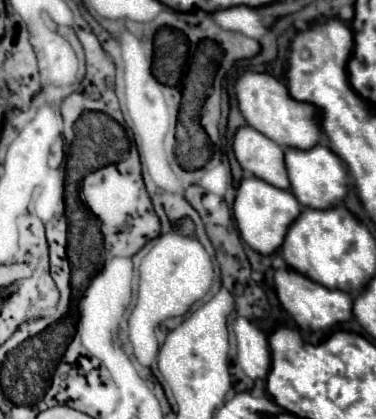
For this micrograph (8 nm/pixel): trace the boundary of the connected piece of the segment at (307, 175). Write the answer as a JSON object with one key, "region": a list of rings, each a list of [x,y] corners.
{"region":[[[314,146],[310,150],[286,150],[286,168],[290,176],[290,192],[302,206],[308,208],[332,208],[332,204],[344,204],[348,186],[346,186],[346,168],[342,160],[328,146]]]}

